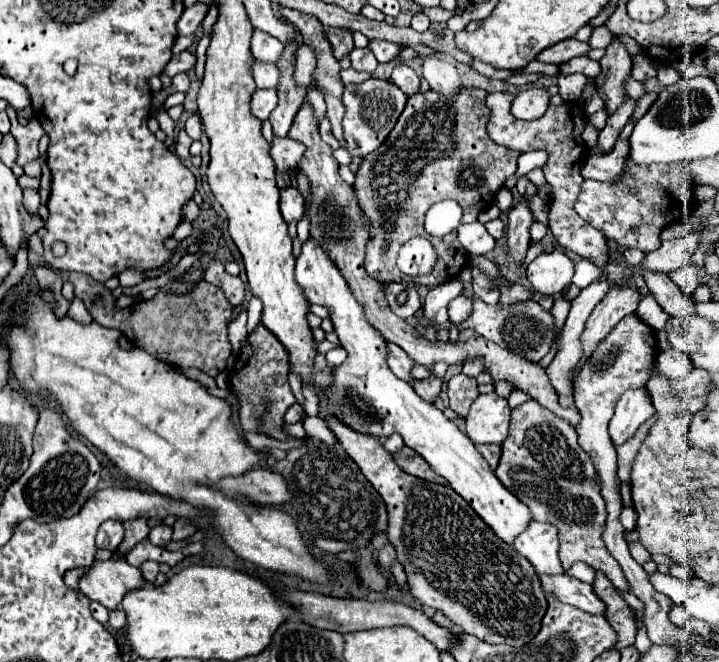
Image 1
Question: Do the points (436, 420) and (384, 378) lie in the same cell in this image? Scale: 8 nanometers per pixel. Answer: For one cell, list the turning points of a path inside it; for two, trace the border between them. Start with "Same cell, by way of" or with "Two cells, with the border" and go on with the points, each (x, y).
Same cell, by way of (410, 399)

